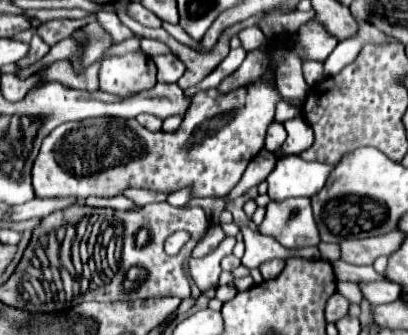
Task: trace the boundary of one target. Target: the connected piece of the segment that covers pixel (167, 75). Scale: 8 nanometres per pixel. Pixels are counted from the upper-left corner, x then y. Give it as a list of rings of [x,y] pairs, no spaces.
[[[172,53],[156,55],[156,57],[152,57],[152,61],[156,63],[160,83],[176,83],[184,73],[184,63]]]

